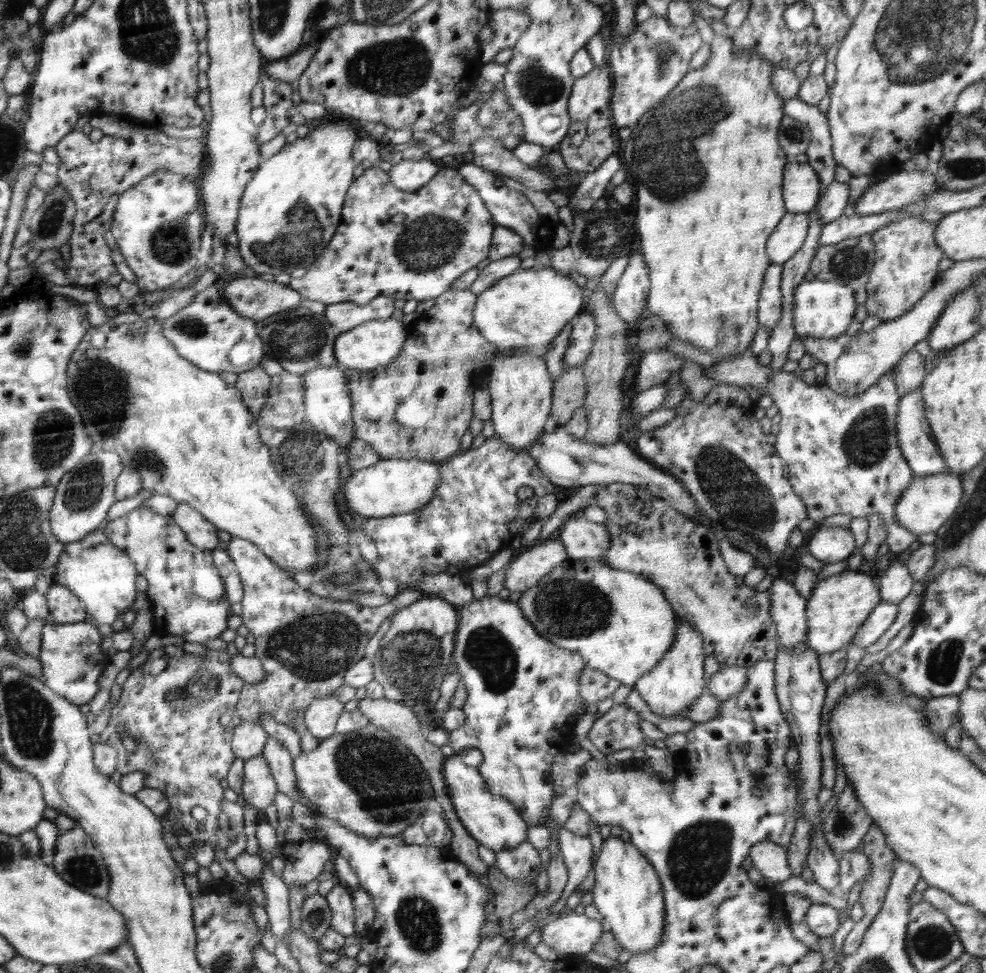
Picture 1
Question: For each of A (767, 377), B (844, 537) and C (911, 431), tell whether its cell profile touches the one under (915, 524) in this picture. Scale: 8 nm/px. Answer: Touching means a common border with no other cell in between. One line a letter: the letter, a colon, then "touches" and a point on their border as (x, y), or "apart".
A: touches (895, 510)
B: apart
C: touches (932, 474)

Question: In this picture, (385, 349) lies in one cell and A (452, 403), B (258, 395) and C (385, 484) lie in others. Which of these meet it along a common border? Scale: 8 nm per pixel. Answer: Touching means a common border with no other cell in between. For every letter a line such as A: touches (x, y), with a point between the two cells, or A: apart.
A: touches (385, 363)
B: apart
C: apart

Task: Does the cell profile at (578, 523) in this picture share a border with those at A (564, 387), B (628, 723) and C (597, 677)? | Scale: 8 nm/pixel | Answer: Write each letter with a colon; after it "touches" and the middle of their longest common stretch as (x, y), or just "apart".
A: apart
B: apart
C: apart

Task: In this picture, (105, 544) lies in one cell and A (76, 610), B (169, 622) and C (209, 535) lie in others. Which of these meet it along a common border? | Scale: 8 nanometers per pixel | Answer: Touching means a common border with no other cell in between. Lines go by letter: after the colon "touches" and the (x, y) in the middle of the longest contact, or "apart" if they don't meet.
A: touches (73, 592)
B: touches (121, 549)
C: apart

